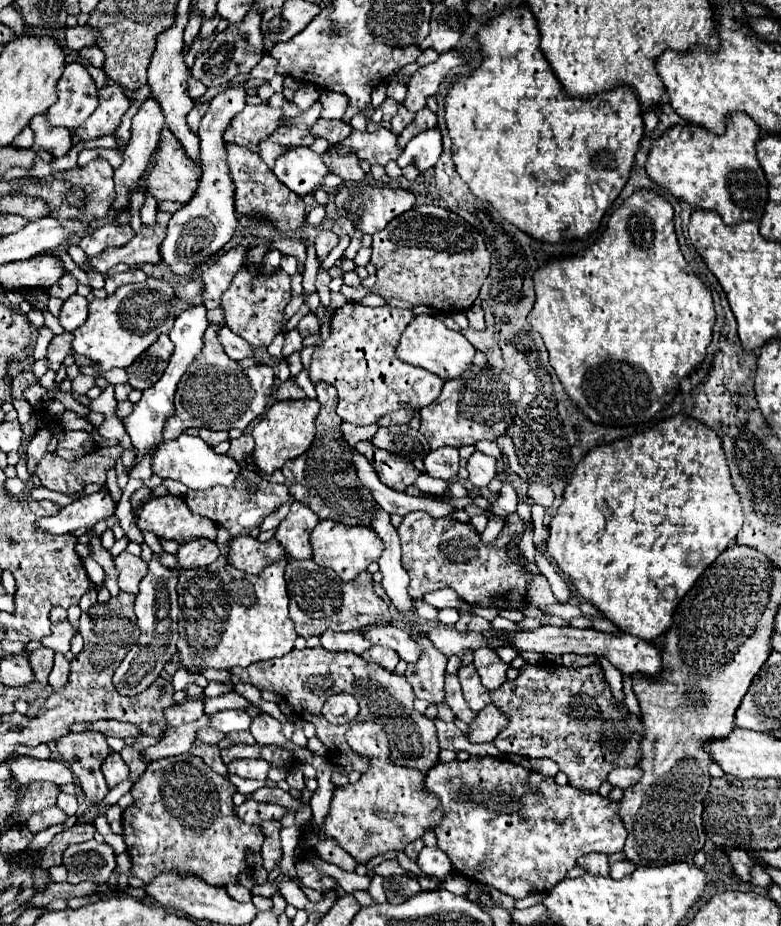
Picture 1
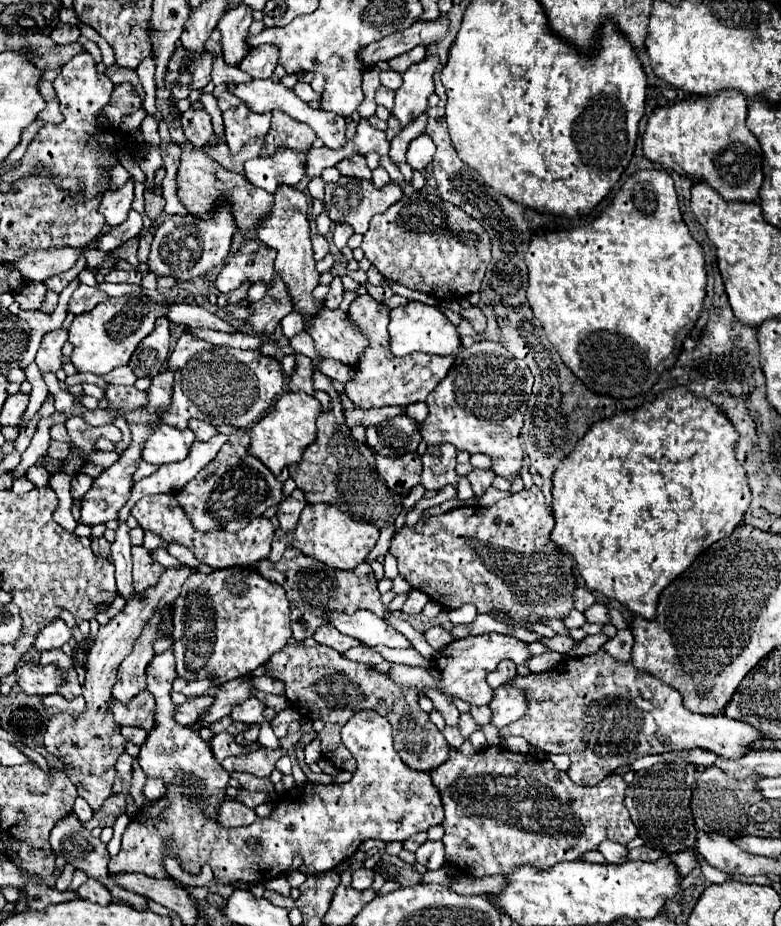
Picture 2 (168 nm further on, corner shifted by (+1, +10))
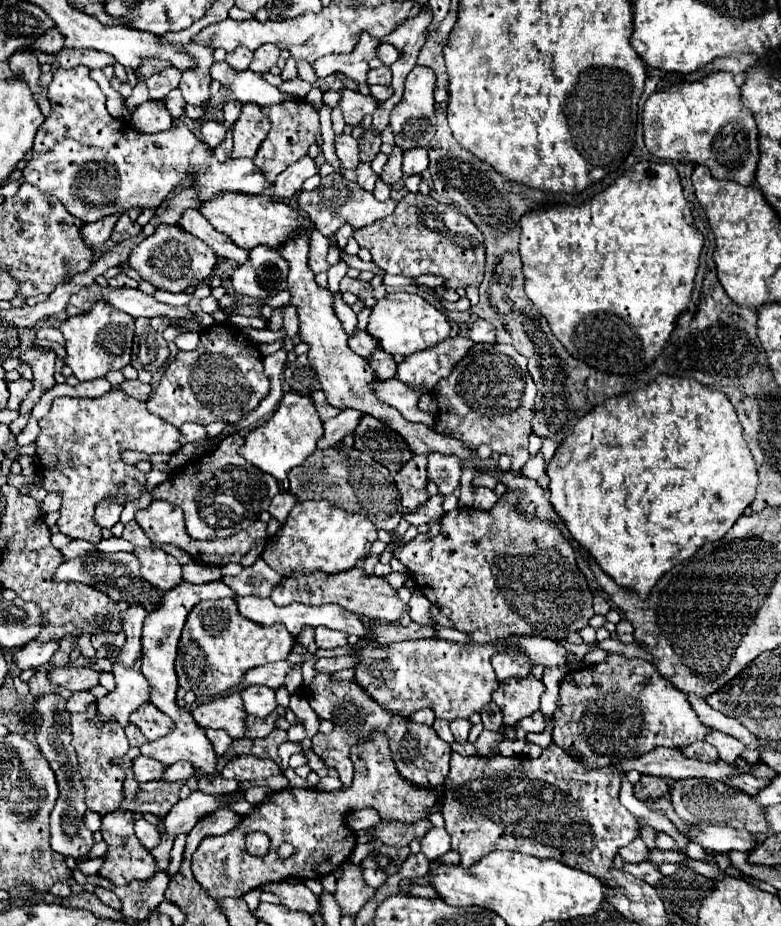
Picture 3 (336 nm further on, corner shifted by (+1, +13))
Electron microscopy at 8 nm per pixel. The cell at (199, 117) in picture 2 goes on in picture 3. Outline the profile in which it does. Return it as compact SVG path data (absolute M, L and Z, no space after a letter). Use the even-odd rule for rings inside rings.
M206 119L206 121L200 121L200 139L208 145L208 147L216 147L220 141L222 141L222 137L226 135L226 129L224 129L224 125L220 123L220 121L214 121L214 119Z

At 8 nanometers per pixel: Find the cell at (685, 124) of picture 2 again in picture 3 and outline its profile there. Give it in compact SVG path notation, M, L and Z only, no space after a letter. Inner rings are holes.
M728 71L710 73L694 83L680 83L652 93L642 113L644 143L658 159L690 159L706 165L714 179L754 185L760 159L758 129L748 107L740 99L740 87Z

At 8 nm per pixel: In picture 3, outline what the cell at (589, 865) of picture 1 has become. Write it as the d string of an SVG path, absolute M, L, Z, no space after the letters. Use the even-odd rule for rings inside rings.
M638 837L638 839L634 839L630 845L620 847L620 849L618 849L618 855L620 855L626 863L642 863L642 861L648 859L648 847L646 847L646 843Z

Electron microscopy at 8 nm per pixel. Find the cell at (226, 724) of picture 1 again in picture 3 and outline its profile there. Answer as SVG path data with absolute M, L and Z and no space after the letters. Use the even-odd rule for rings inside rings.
M252 685L252 687L244 689L242 701L244 701L244 711L254 717L266 717L276 707L274 689L266 687L266 685Z

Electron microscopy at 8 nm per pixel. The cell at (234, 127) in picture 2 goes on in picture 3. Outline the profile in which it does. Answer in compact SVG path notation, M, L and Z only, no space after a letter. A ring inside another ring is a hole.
M254 103L242 105L240 117L232 125L234 149L232 149L230 157L232 159L254 157L268 131L270 131L270 121L262 113L262 107L254 105Z

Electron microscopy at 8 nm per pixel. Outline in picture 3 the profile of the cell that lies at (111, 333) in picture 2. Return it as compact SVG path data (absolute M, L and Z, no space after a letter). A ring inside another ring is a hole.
M96 301L90 311L70 317L60 325L66 339L66 365L74 371L78 381L90 381L104 377L112 369L122 369L130 363L134 317L114 309L110 303Z

